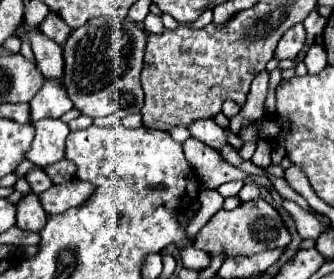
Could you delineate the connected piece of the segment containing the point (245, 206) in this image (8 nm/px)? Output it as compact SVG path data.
M253 199L247 203L241 203L237 209L227 211L219 209L207 225L203 225L195 237L195 247L203 249L207 255L225 255L225 257L253 257L263 251L271 249L283 249L291 241L289 231L285 229L279 213L265 201L265 199Z

